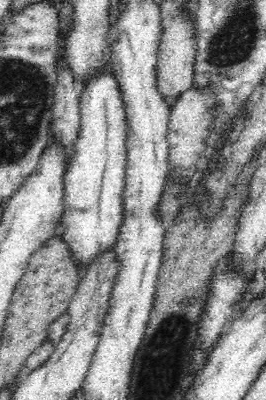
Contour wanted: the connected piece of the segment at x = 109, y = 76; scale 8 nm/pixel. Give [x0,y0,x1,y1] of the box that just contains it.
[61,68,127,272]

